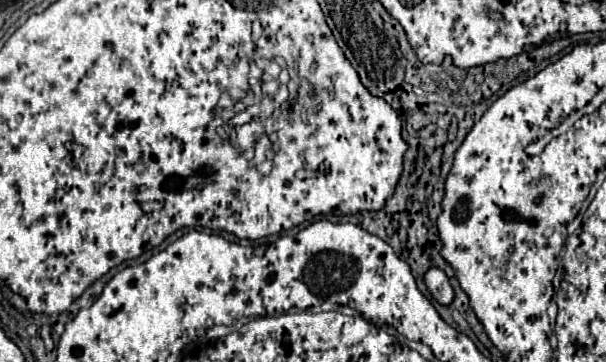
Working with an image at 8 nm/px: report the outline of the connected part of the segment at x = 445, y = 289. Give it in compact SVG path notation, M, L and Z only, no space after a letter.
M430 268L424 276L424 282L436 302L440 302L444 306L448 306L452 302L452 298L454 298L452 286L448 282L448 276L440 268Z

